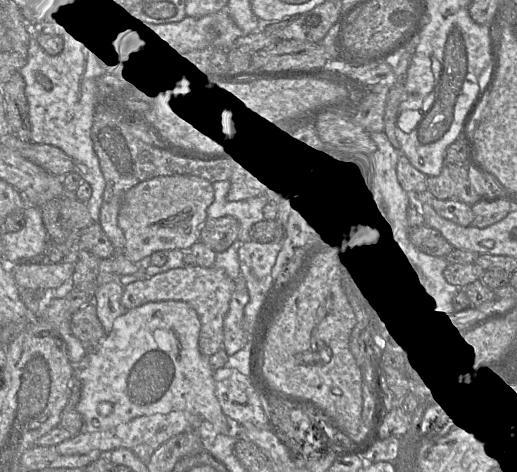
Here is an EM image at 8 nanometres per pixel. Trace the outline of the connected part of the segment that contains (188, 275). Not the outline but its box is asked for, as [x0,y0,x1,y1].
[120,265,235,357]

